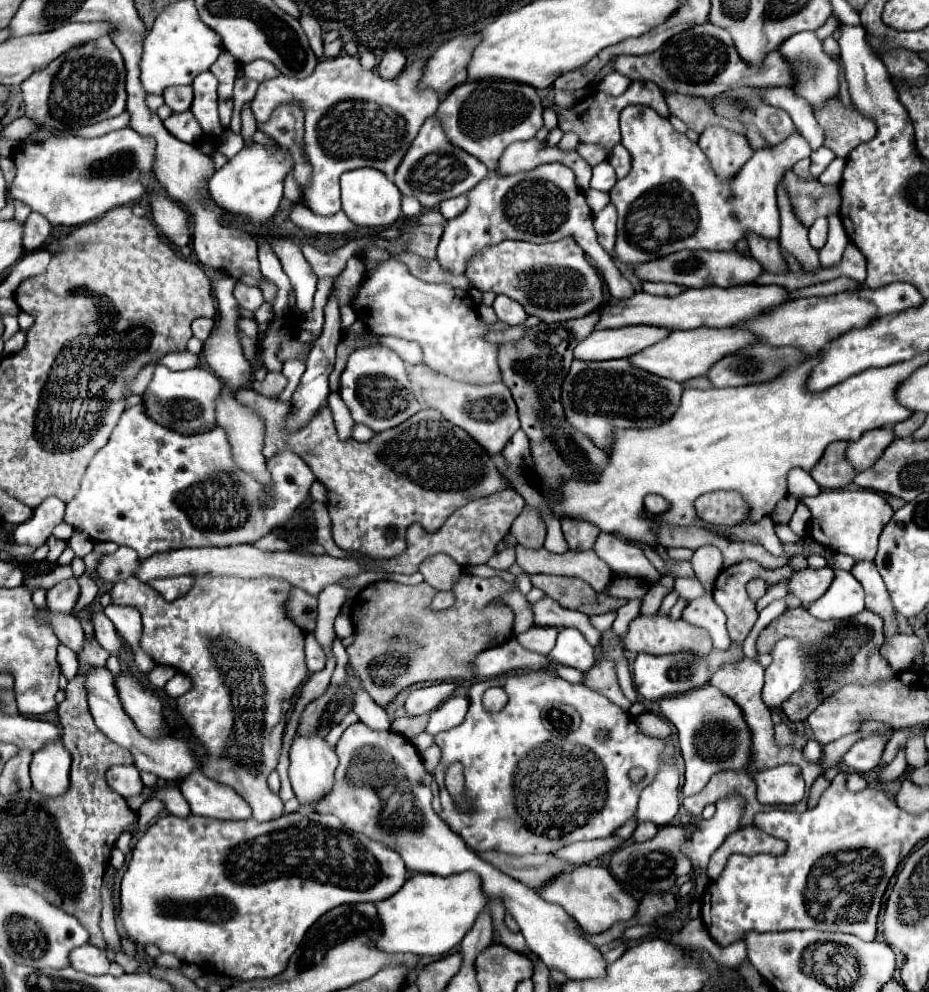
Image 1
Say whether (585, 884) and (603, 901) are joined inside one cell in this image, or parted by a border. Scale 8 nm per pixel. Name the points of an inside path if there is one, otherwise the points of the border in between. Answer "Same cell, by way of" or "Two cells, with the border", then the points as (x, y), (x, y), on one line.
Same cell, by way of (597, 895)

